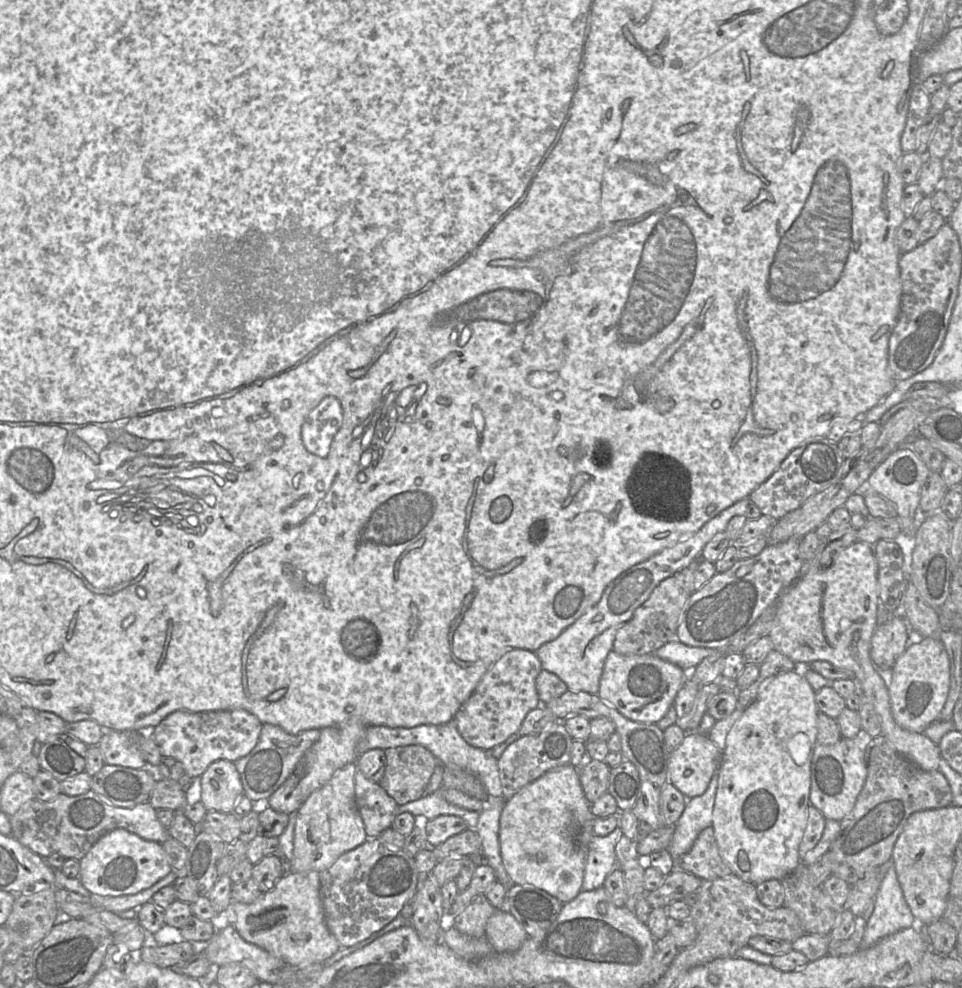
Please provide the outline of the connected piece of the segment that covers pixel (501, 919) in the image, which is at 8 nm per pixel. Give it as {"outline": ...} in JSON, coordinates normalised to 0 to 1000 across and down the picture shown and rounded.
{"outline":[[[517,921],[504,938],[504,950],[517,965],[534,964],[549,949],[543,936],[525,921]]]}

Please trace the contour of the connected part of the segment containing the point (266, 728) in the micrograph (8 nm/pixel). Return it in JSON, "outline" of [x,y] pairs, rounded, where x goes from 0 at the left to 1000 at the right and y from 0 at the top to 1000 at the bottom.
{"outline":[[[273,733],[268,752],[263,759],[243,771],[255,806],[263,812],[279,809],[297,790],[312,767],[332,745],[333,738],[319,738],[305,744],[288,734]]]}

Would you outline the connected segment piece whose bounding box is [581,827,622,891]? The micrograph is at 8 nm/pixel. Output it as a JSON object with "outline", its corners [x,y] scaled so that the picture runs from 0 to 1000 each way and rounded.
{"outline":[[[641,837],[631,846],[617,845],[611,856],[605,902],[615,902],[627,897],[630,888],[641,877],[639,856],[647,846]]]}

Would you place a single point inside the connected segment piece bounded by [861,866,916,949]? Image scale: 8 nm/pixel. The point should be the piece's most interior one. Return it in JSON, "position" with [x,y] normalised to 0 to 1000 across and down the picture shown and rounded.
{"position":[927,924]}

